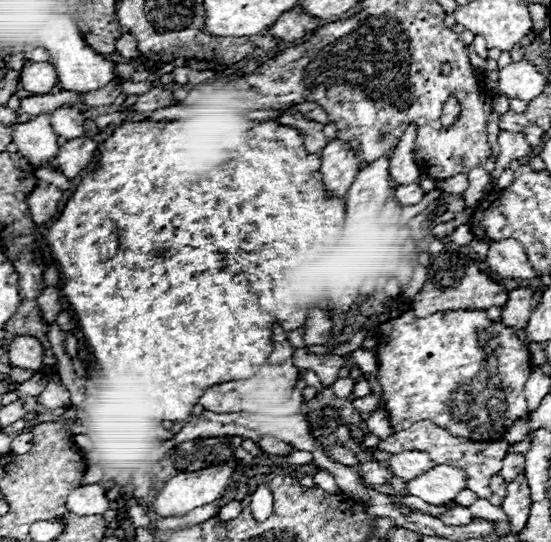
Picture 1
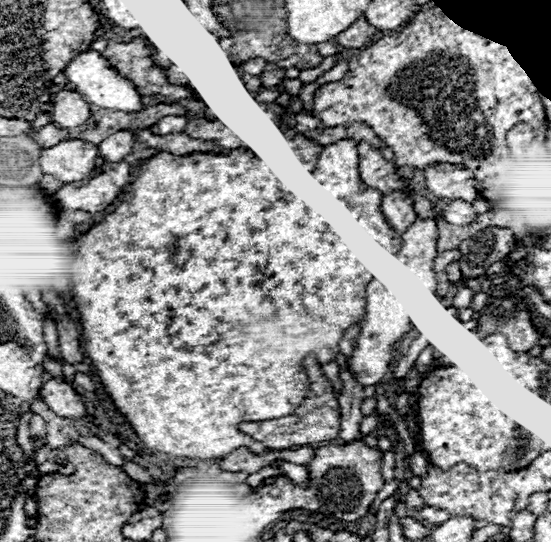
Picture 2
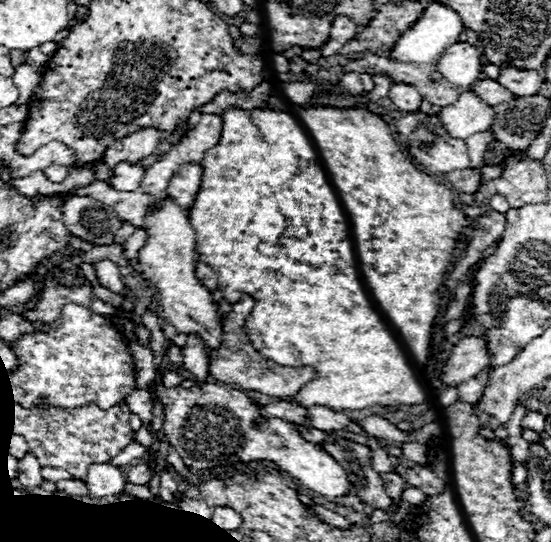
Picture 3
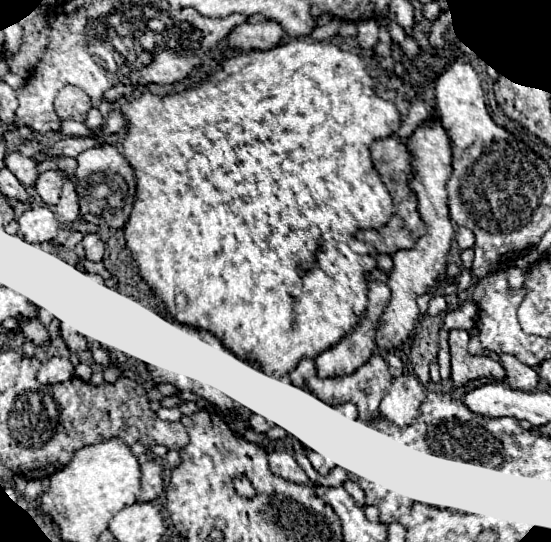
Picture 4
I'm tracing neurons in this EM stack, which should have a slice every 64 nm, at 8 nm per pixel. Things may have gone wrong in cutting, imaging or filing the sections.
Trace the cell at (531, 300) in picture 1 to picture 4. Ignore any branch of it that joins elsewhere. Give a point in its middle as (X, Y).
(521, 376)

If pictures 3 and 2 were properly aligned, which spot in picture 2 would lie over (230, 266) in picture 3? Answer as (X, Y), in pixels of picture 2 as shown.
(328, 324)

